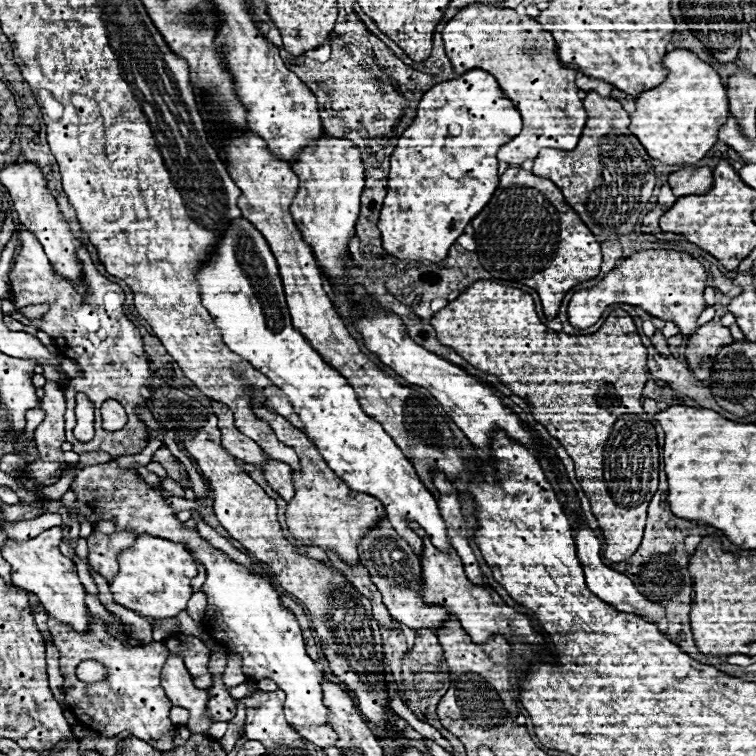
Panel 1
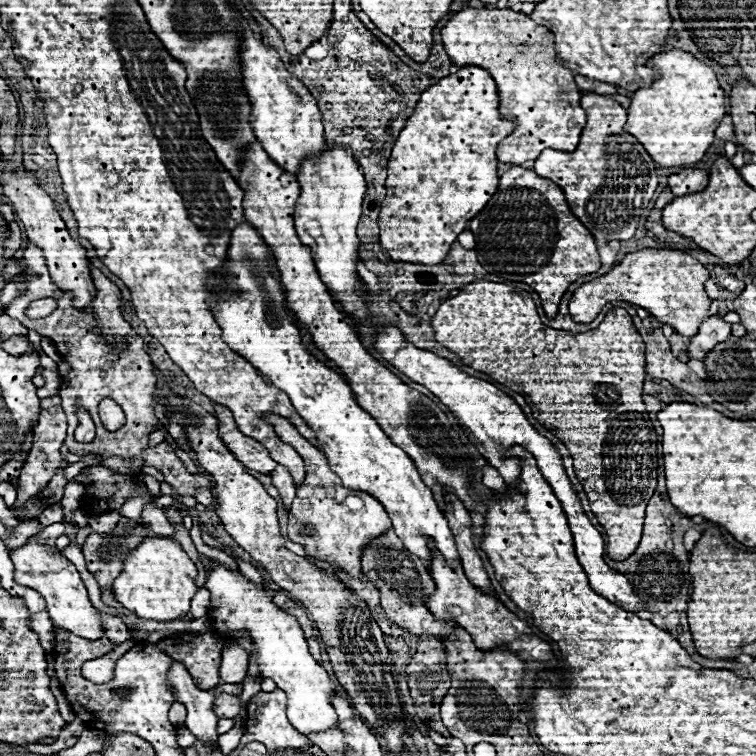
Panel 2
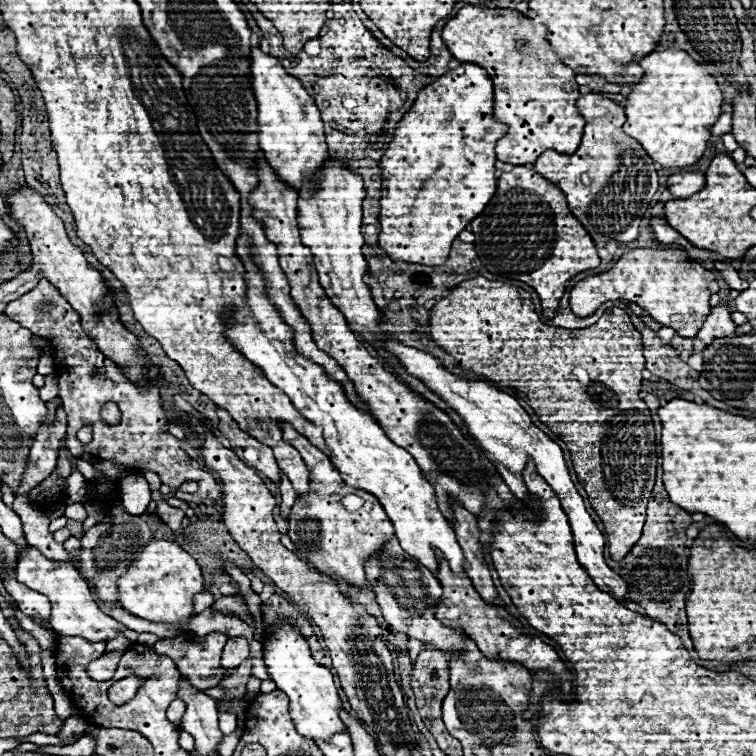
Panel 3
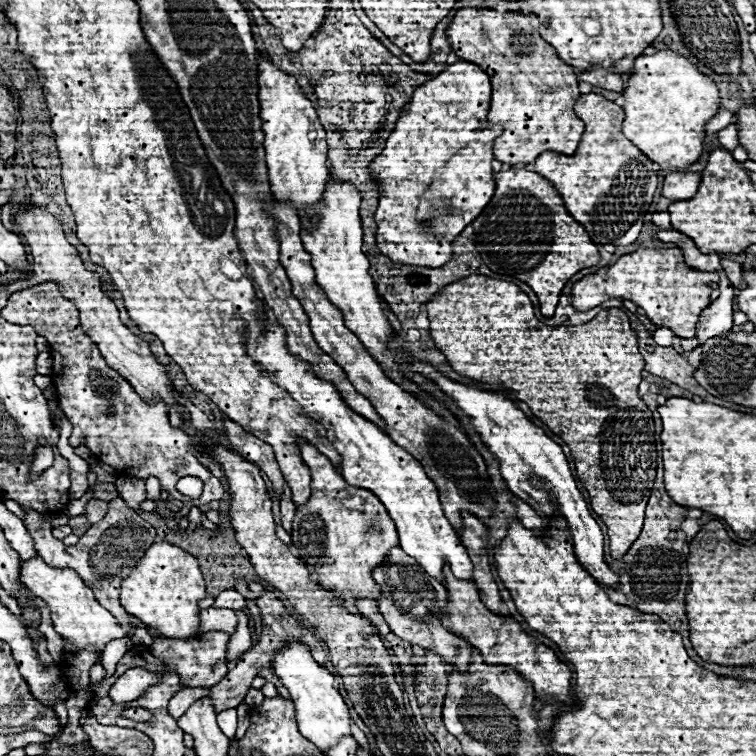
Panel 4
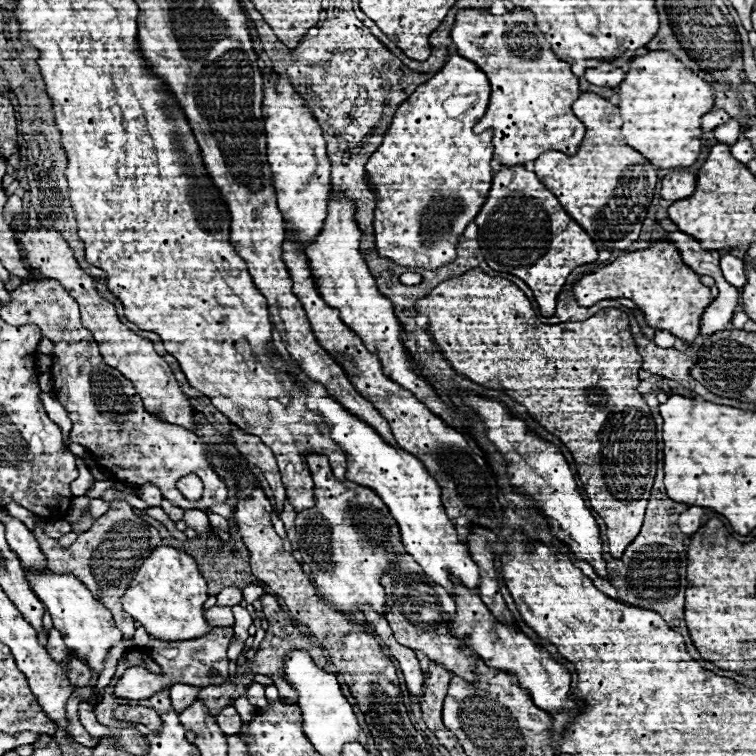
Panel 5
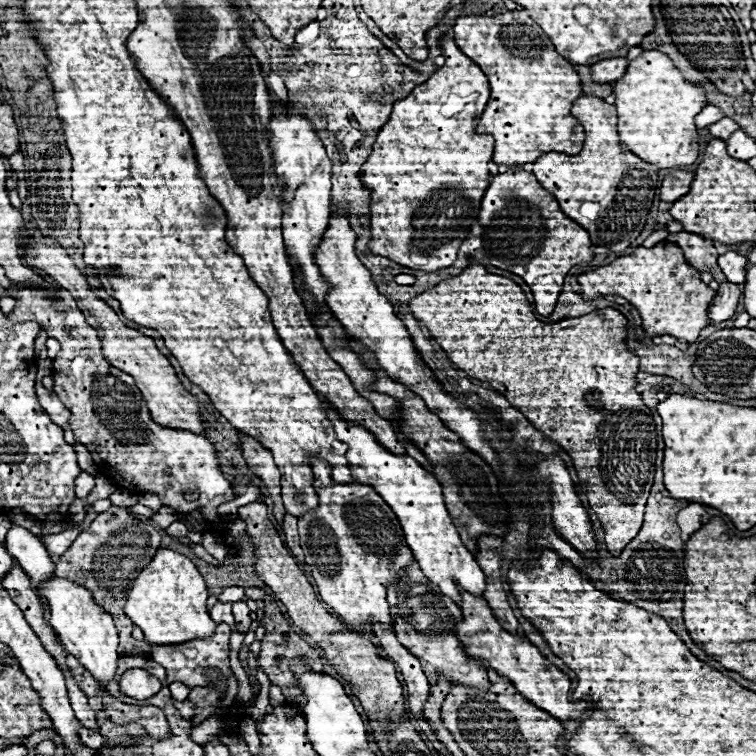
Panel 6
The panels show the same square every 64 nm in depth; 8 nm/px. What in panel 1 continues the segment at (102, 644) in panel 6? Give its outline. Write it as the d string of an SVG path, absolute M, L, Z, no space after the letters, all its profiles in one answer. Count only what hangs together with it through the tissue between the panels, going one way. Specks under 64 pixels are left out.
M54 526L54 528L44 530L40 536L36 536L36 540L26 540L24 544L6 540L2 544L2 556L12 566L12 584L14 586L34 592L38 596L40 604L44 606L44 610L52 618L56 618L58 622L70 626L72 630L76 630L80 634L86 634L90 628L90 612L84 602L86 592L78 580L74 562L70 558L62 556L62 552L58 550L60 540L62 540L62 526Z

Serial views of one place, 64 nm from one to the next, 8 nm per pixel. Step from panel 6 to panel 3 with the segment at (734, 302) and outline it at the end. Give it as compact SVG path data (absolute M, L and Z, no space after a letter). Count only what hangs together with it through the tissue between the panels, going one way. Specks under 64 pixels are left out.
M726 300L710 310L710 314L704 318L702 328L698 330L698 334L694 338L694 352L704 350L710 344L710 340L714 340L714 338L724 338L724 336L734 334L736 324L732 322L730 314L732 312L730 312Z

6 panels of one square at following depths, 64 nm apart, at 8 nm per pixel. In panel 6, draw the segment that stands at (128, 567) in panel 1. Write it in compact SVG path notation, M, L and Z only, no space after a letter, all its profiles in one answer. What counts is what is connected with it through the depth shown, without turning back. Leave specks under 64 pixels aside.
M160 548L154 560L140 572L126 600L126 616L144 632L146 642L154 646L182 644L196 638L214 636L216 622L208 616L206 584L194 562L178 552Z

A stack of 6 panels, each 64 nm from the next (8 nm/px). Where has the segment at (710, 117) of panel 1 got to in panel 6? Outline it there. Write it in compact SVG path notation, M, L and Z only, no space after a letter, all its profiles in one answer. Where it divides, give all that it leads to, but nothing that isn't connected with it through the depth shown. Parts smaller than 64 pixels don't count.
M644 50L636 60L628 64L626 74L614 82L616 112L618 112L618 134L622 144L640 156L644 162L656 164L658 168L676 168L688 166L698 158L698 134L694 126L694 116L704 108L706 96L704 90L686 82L672 60L658 50Z

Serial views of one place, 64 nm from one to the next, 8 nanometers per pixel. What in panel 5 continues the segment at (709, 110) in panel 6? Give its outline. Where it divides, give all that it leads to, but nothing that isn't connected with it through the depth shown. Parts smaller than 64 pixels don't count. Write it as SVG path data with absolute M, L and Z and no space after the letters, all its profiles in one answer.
M712 108L710 112L706 112L702 118L700 118L700 126L702 130L714 130L716 126L724 124L730 116L722 110L722 108Z

